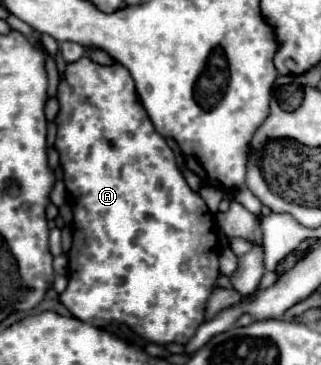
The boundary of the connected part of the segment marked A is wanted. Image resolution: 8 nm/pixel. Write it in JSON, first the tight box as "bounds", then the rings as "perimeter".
{"bounds":[55,57,219,345],"perimeter":[[[81,57],[75,63],[69,63],[65,69],[65,79],[59,83],[59,91],[57,91],[57,99],[59,99],[59,115],[57,115],[57,141],[55,147],[61,153],[61,165],[65,171],[65,185],[67,191],[71,193],[71,205],[73,205],[73,247],[69,251],[69,287],[65,289],[65,293],[61,293],[61,303],[81,321],[87,321],[95,327],[107,327],[111,323],[123,323],[129,325],[137,335],[145,337],[151,343],[159,343],[159,345],[167,345],[167,343],[181,343],[185,345],[193,335],[195,329],[205,321],[205,305],[207,299],[213,291],[213,287],[217,285],[217,275],[219,275],[219,239],[217,239],[217,223],[215,223],[215,215],[207,209],[205,201],[199,197],[199,193],[195,193],[187,181],[183,179],[175,155],[169,149],[169,145],[165,143],[165,139],[155,131],[153,123],[149,121],[145,109],[137,103],[135,97],[135,85],[133,79],[129,75],[129,71],[115,63],[109,67],[97,65],[93,63],[89,57]]]}

